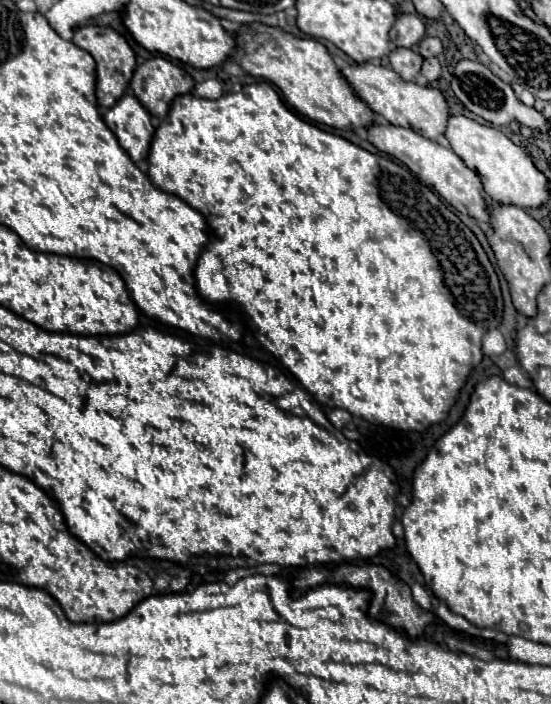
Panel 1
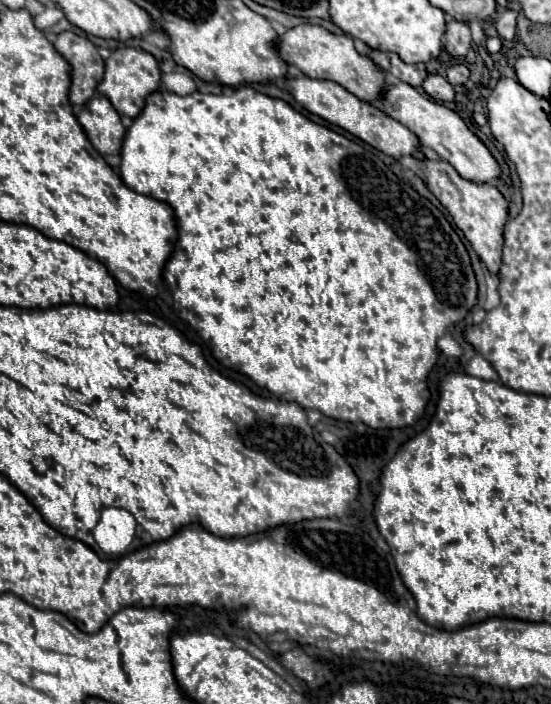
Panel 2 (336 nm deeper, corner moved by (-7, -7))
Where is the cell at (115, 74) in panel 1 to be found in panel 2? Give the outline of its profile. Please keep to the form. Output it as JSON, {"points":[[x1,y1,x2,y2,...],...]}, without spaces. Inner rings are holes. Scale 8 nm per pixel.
{"points":[[60,32,54,48,72,68,72,84,68,92,70,102,74,106,84,106,94,96,96,86,104,76,104,60,90,40,80,38,74,32]]}

